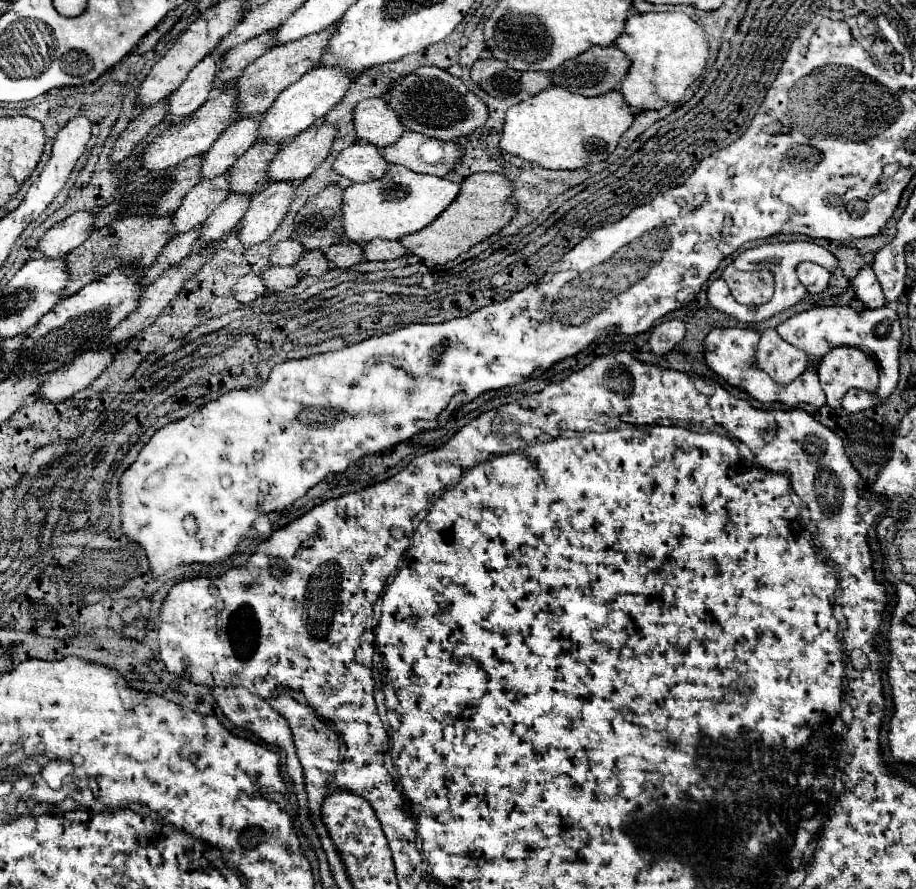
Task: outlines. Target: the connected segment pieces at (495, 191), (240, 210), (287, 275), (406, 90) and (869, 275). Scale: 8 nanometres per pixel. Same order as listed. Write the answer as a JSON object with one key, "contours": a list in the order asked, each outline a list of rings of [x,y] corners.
{"contours":[[[[473,173],[461,183],[459,197],[455,197],[455,203],[451,203],[443,211],[443,217],[439,217],[435,225],[429,225],[427,229],[413,233],[411,237],[401,237],[401,245],[413,255],[421,257],[423,263],[445,265],[447,261],[453,261],[457,255],[469,251],[469,247],[481,243],[489,235],[503,229],[515,215],[515,209],[517,201],[513,199],[513,185],[503,175]]],[[[229,195],[223,203],[217,205],[215,213],[211,213],[207,221],[201,225],[199,241],[209,243],[209,241],[219,241],[225,235],[229,235],[239,223],[239,219],[243,217],[243,213],[247,211],[247,205],[249,205],[249,197]]],[[[269,267],[261,273],[261,279],[269,291],[285,291],[301,279],[301,273],[295,267]]],[[[419,67],[415,73],[393,81],[383,97],[407,131],[417,131],[441,141],[457,141],[467,137],[487,121],[487,105],[471,93],[459,77],[453,77],[439,67]]],[[[863,267],[861,273],[855,277],[855,297],[859,301],[863,301],[869,309],[885,305],[881,287],[879,287],[879,283],[877,283],[875,273],[873,273],[871,267]]]]}

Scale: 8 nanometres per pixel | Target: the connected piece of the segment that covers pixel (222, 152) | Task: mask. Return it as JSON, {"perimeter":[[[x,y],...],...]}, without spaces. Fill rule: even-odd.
{"perimeter":[[[255,117],[255,121],[239,121],[239,125],[227,127],[211,149],[203,153],[201,179],[213,179],[227,173],[237,157],[255,143],[255,125],[259,121],[261,117]]]}

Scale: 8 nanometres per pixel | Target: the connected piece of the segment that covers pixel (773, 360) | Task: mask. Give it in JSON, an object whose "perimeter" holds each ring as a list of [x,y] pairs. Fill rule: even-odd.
{"perimeter":[[[761,338],[755,354],[755,363],[765,369],[779,385],[795,381],[807,369],[807,355],[781,338]]]}

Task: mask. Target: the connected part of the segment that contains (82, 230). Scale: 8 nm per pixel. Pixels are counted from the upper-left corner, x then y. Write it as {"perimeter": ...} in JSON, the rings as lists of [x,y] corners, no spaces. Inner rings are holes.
{"perimeter":[[[87,211],[75,213],[61,223],[55,223],[45,235],[35,243],[37,255],[47,259],[63,259],[69,251],[81,245],[93,229],[93,215]]]}

